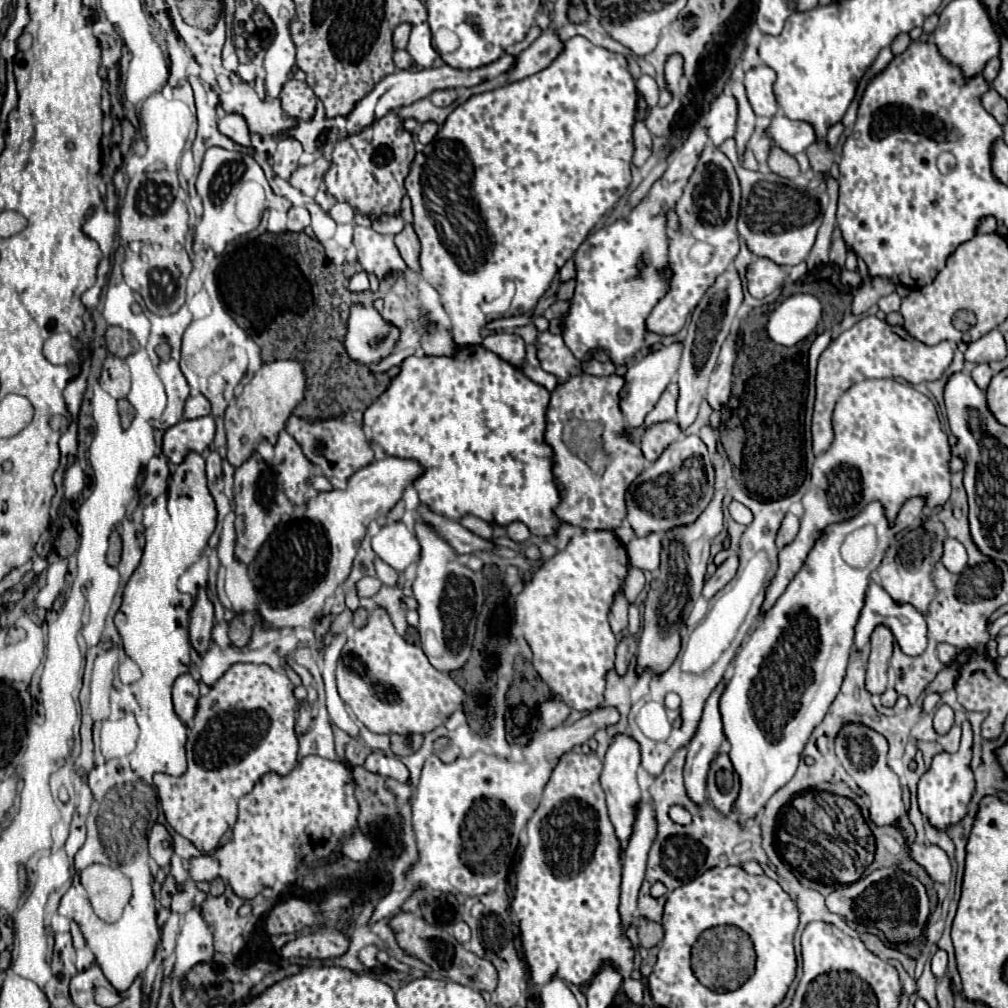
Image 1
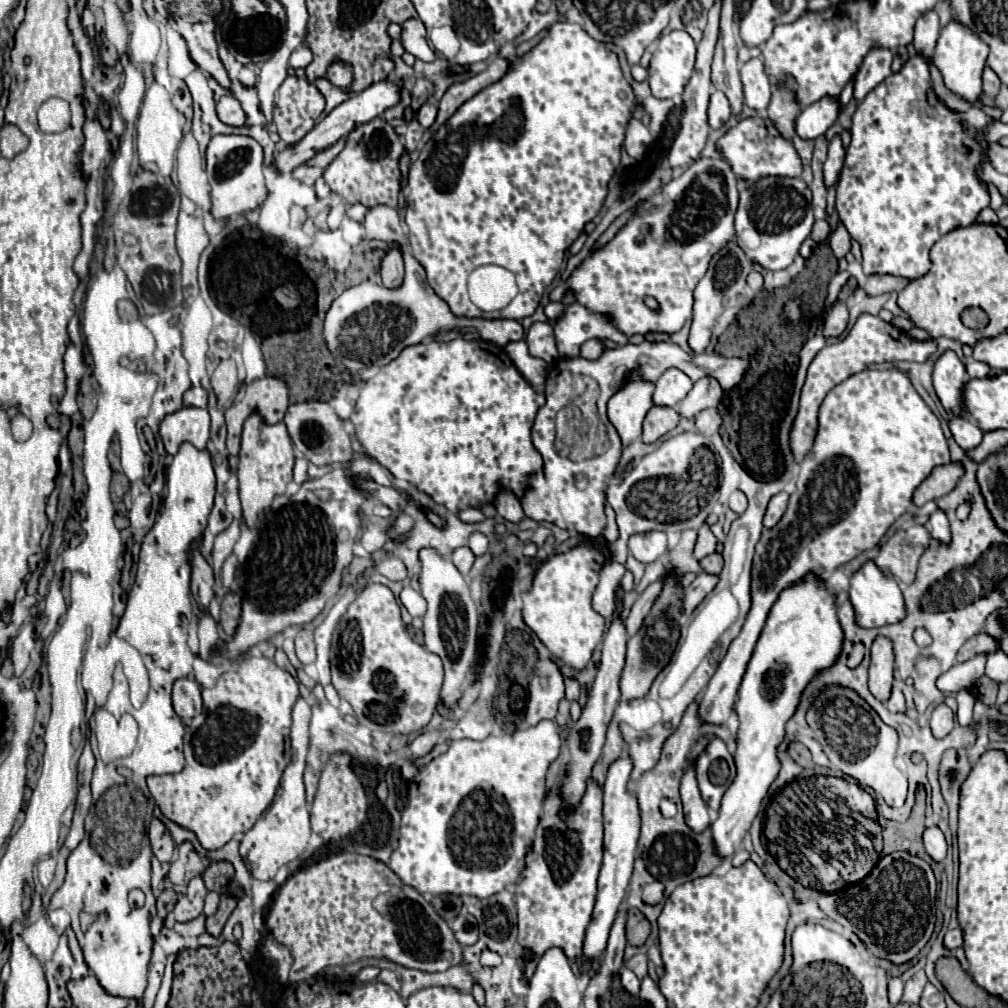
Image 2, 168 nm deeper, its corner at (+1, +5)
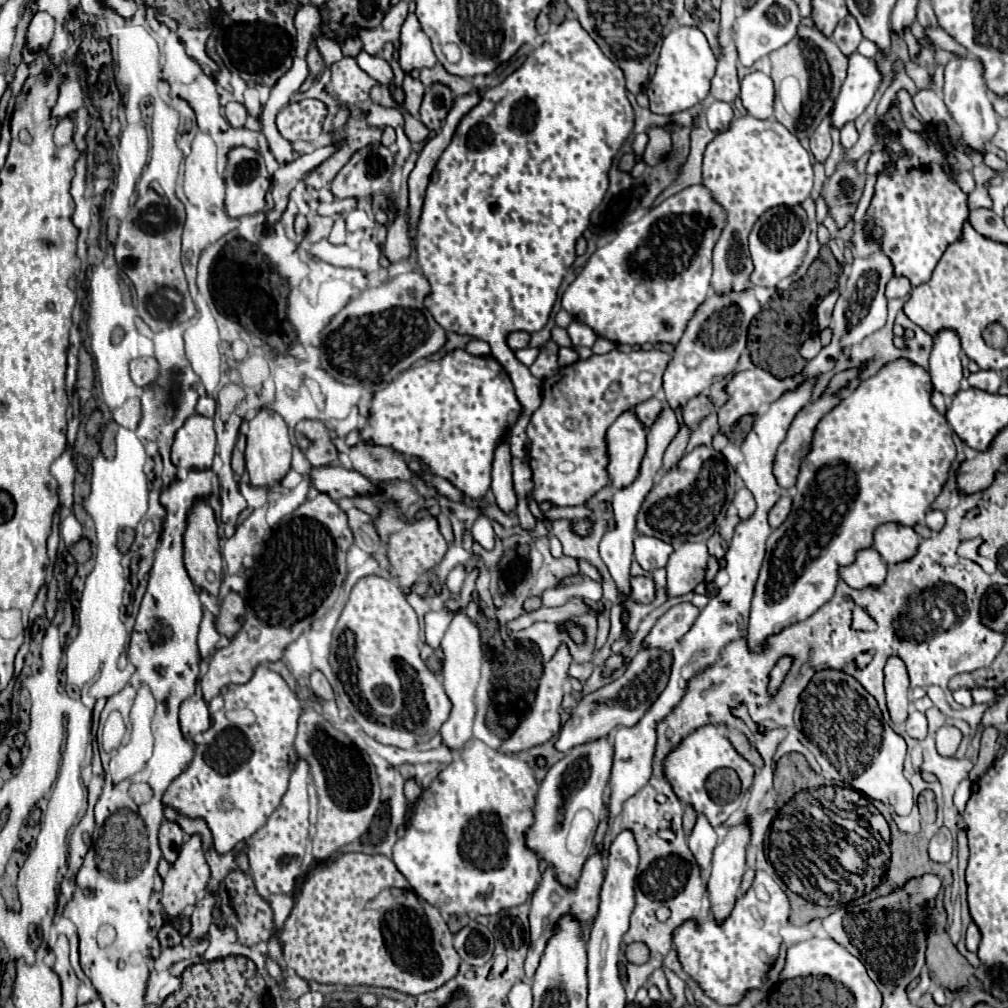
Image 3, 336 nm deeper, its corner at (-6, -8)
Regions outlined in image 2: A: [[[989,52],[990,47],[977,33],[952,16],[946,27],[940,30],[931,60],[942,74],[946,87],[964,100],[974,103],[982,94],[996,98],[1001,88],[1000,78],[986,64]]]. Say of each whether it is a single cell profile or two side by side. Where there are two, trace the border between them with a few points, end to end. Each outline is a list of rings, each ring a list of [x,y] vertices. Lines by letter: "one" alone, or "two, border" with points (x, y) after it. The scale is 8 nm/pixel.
A: two, border (986, 64), (982, 69), (981, 75), (983, 93)

